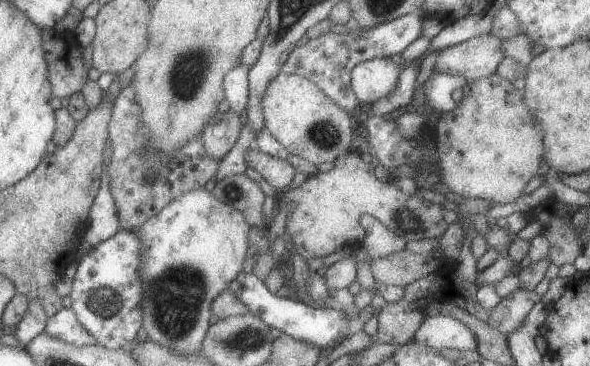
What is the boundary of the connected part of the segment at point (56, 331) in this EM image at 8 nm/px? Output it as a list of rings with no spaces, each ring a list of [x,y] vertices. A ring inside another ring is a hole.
[[[63,307],[51,318],[46,318],[43,332],[51,338],[57,338],[61,342],[67,342],[67,344],[73,344],[77,347],[97,344],[97,340],[87,334],[85,328],[77,322],[70,307]]]

